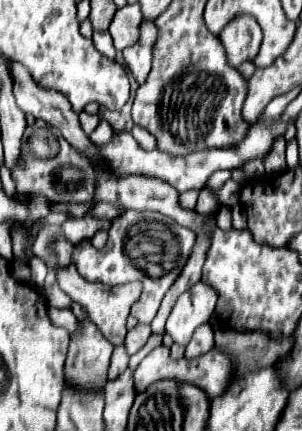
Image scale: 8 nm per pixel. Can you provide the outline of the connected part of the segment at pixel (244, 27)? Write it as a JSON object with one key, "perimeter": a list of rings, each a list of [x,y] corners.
{"perimeter":[[[245,16],[243,20],[235,20],[235,24],[223,28],[219,40],[227,52],[227,62],[237,68],[245,60],[255,58],[261,46],[261,28],[251,20],[251,16]]]}

